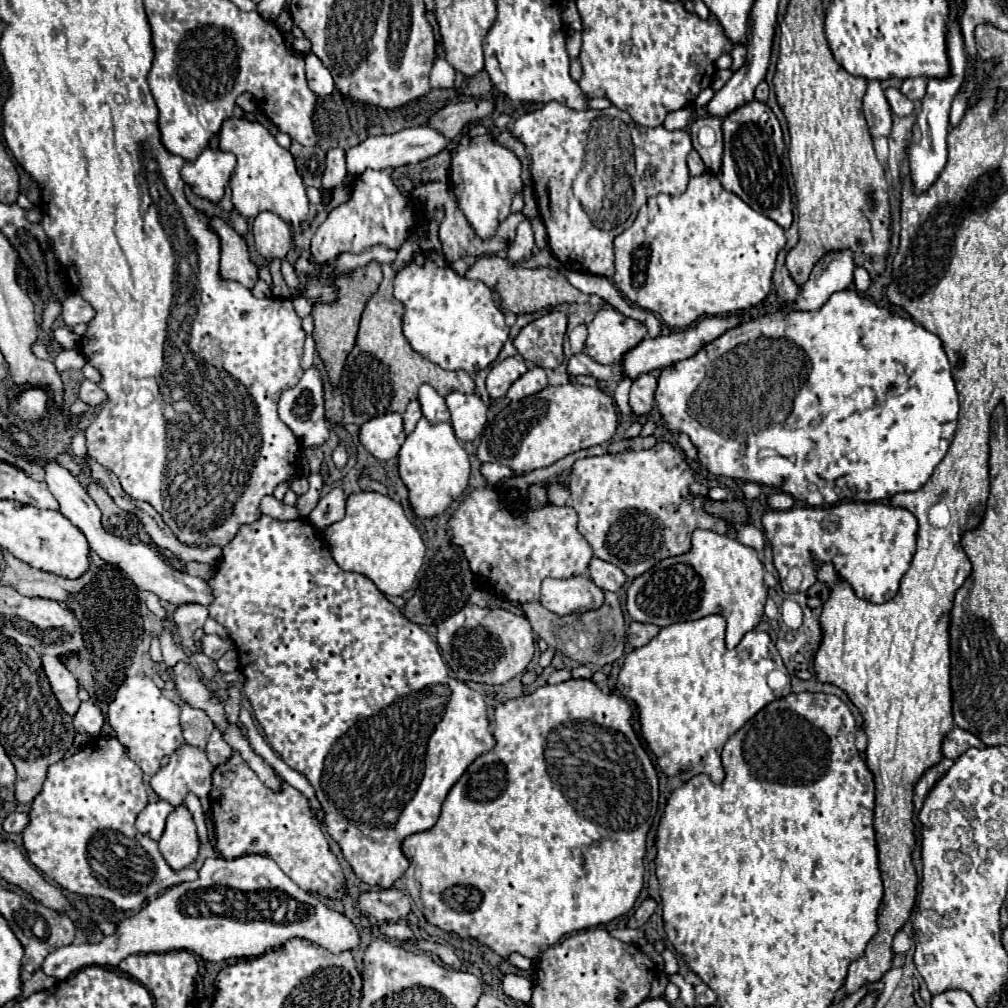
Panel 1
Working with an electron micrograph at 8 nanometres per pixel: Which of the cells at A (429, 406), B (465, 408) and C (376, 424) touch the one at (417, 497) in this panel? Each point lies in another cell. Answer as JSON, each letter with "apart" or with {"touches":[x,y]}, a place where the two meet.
{"A":{"touches":[435,422]},"B":{"touches":[455,433]},"C":{"touches":[401,446]}}

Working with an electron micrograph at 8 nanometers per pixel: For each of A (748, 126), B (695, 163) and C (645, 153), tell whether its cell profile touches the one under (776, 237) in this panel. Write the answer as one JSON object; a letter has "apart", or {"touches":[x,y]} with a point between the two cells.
{"A":{"touches":[748,204]},"B":{"touches":[699,175]},"C":{"touches":[666,194]}}

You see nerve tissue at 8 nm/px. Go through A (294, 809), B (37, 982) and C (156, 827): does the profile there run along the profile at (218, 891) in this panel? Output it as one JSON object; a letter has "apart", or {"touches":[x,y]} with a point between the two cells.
{"A":{"touches":[277,866]},"B":{"touches":[47,975]},"C":"apart"}

